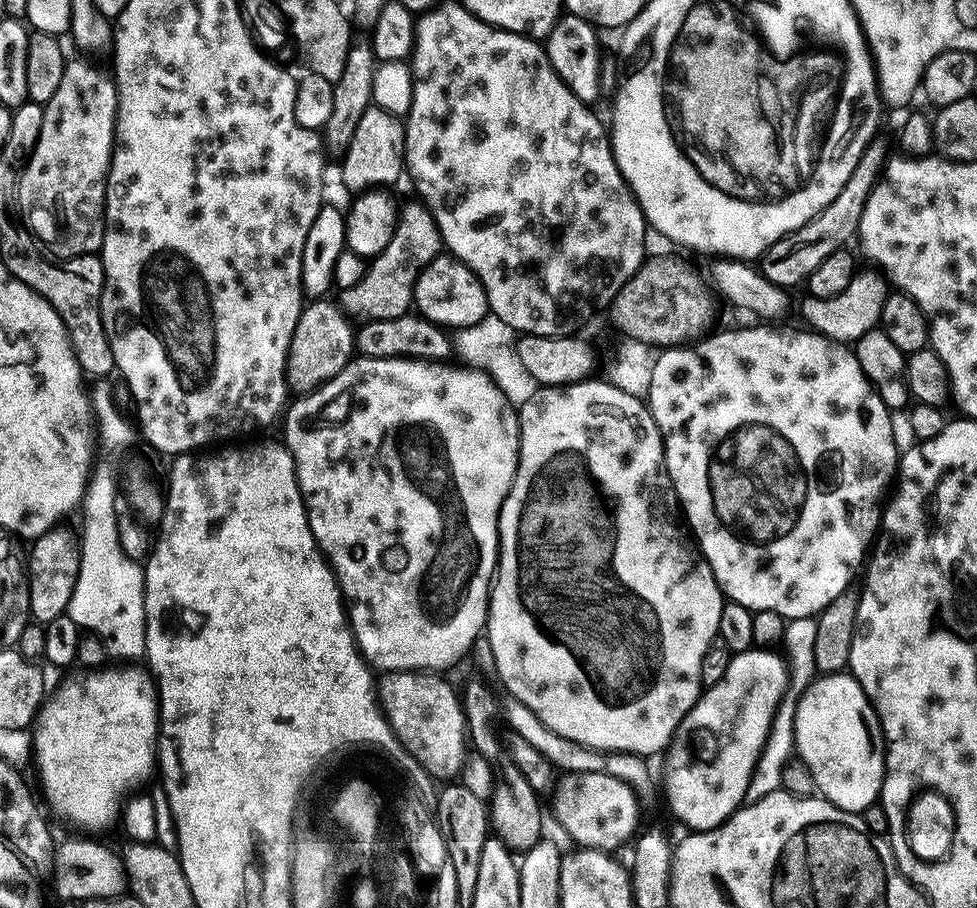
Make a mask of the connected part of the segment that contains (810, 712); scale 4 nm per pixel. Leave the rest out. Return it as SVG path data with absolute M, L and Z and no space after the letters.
M847 671L815 677L800 695L794 734L795 755L814 774L816 791L823 799L857 814L879 801L884 785L884 731L868 695Z

